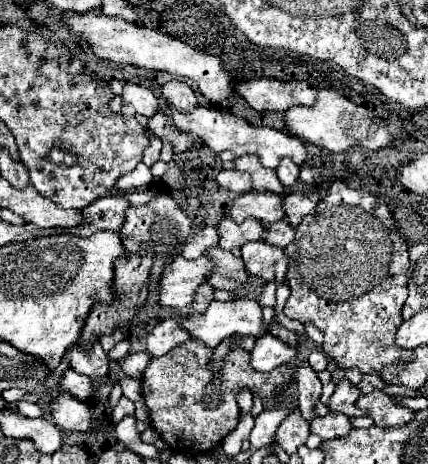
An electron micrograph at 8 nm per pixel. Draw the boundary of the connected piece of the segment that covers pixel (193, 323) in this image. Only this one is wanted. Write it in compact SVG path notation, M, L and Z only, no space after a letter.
M236 298L230 302L212 302L204 314L188 312L186 318L182 320L182 328L186 328L192 334L192 338L202 340L210 348L216 348L226 336L232 334L262 336L268 332L262 326L262 306L256 300L246 300L246 298Z

